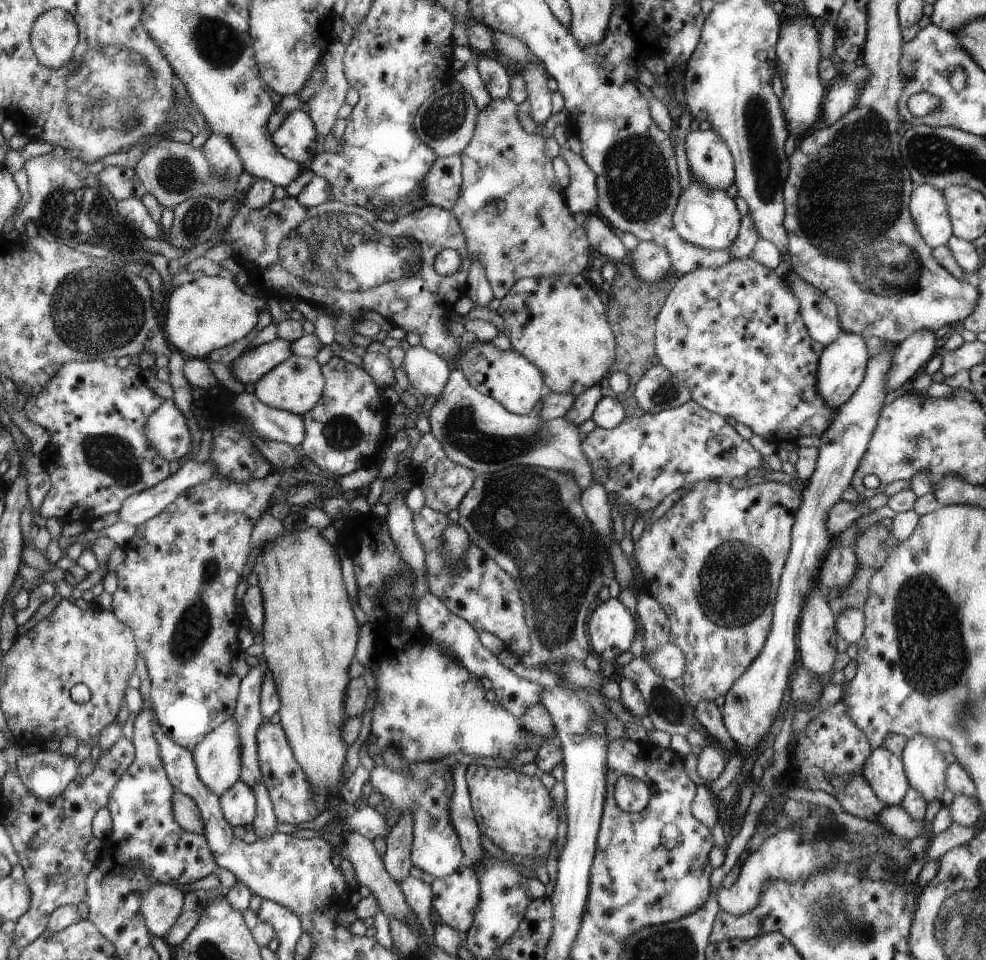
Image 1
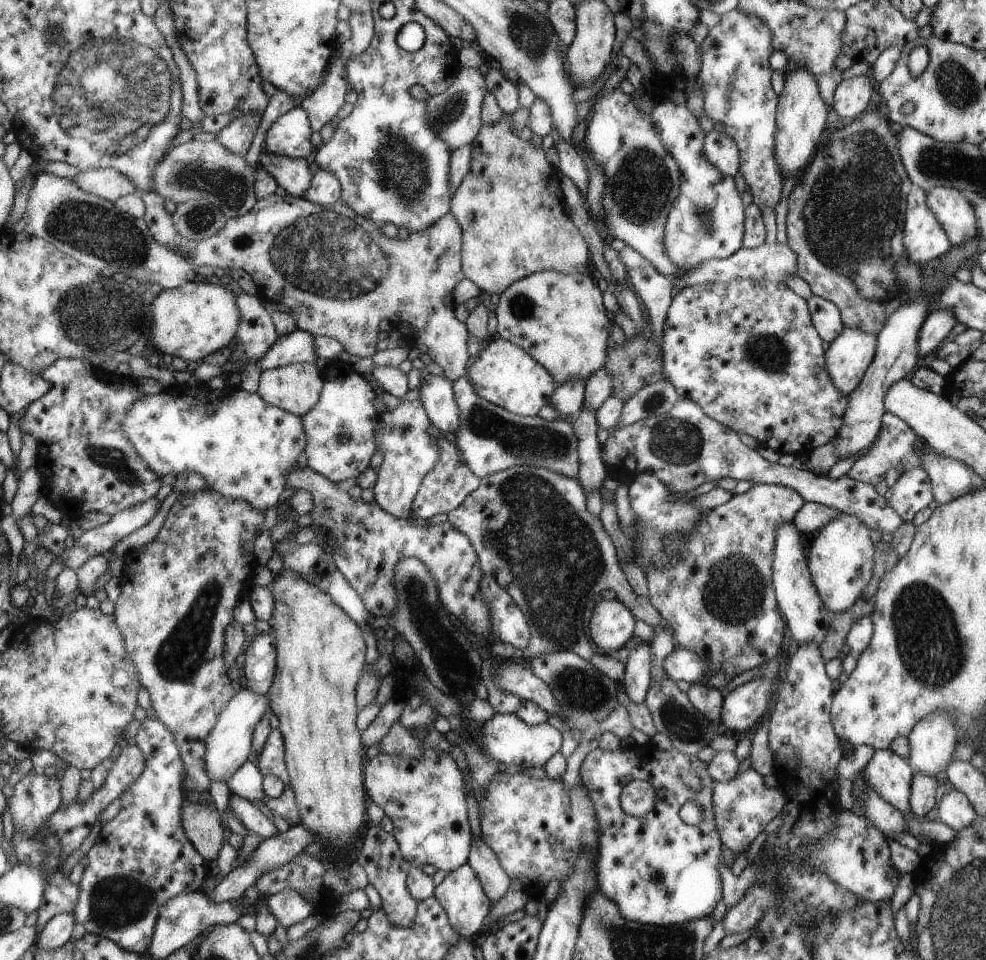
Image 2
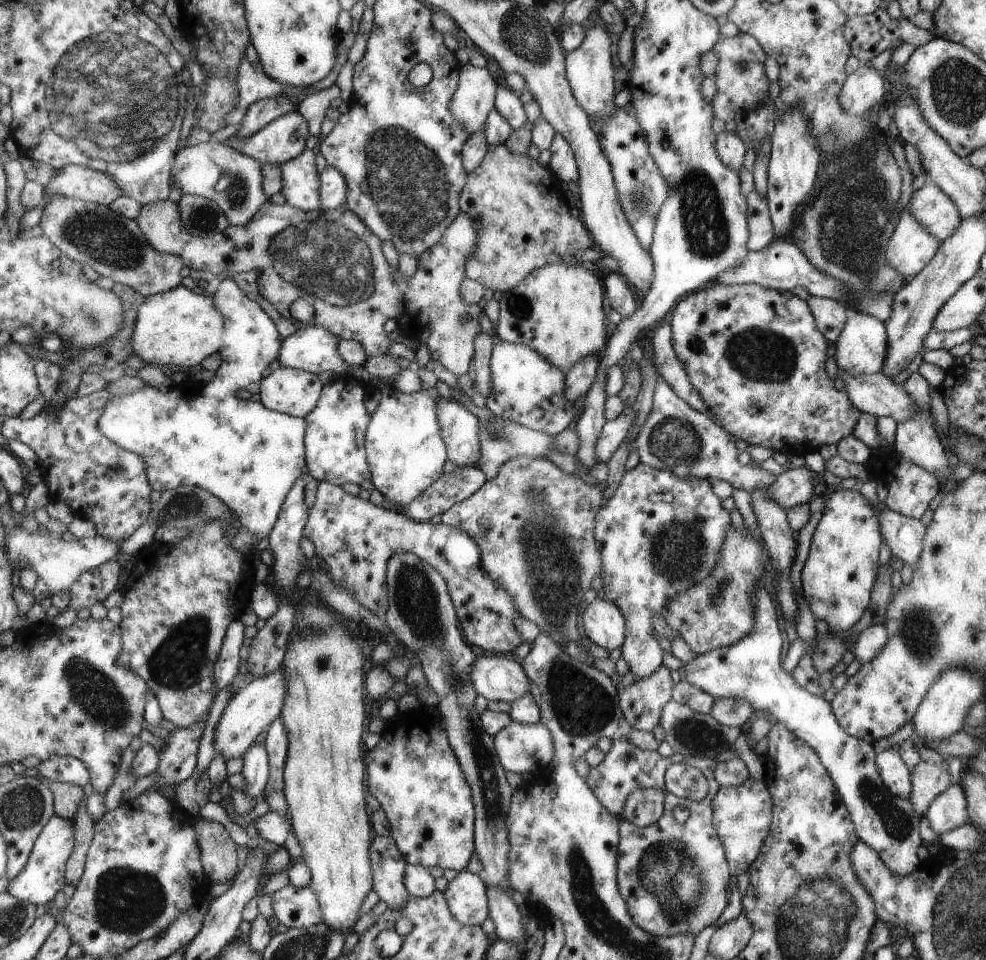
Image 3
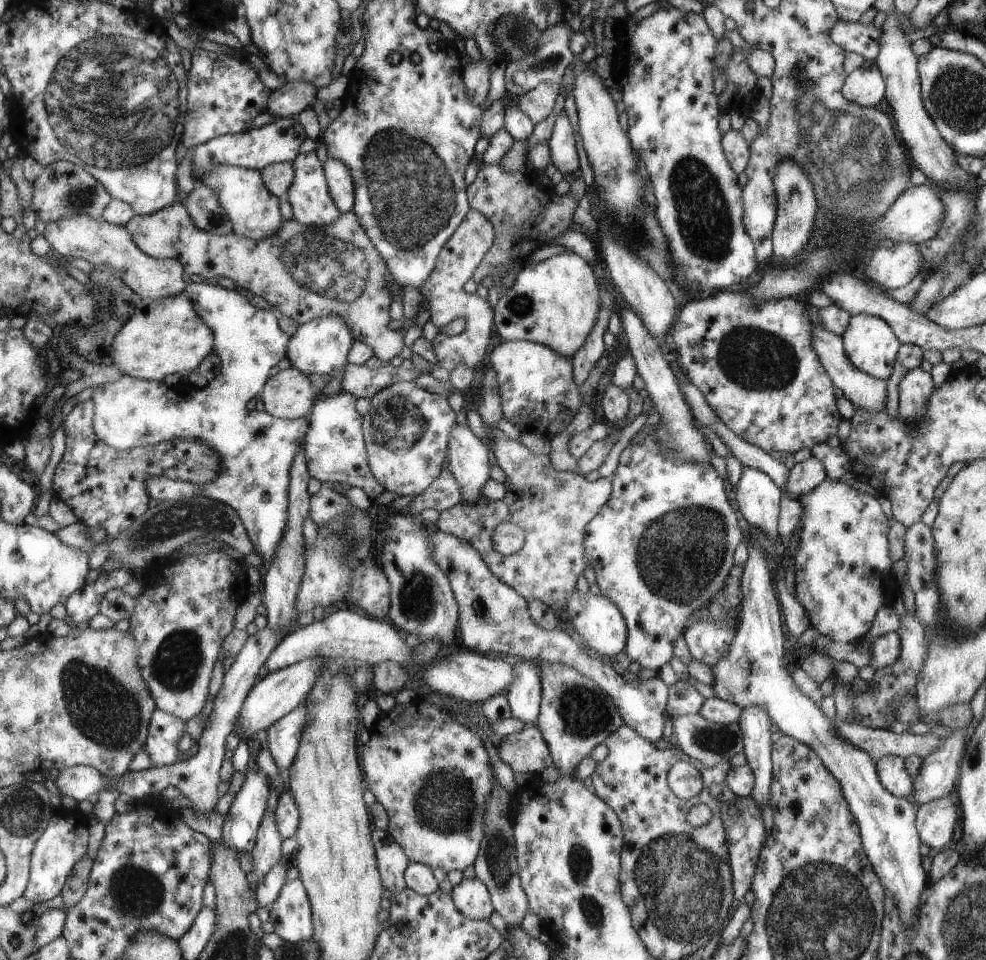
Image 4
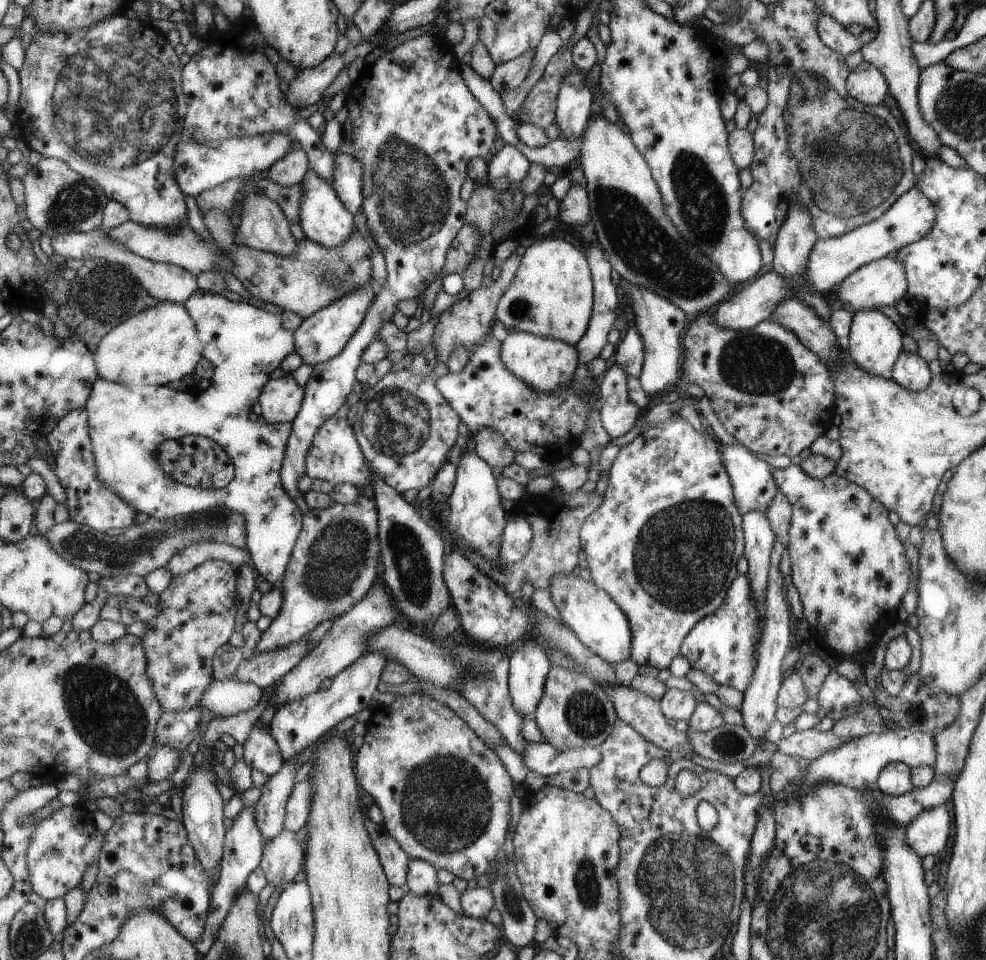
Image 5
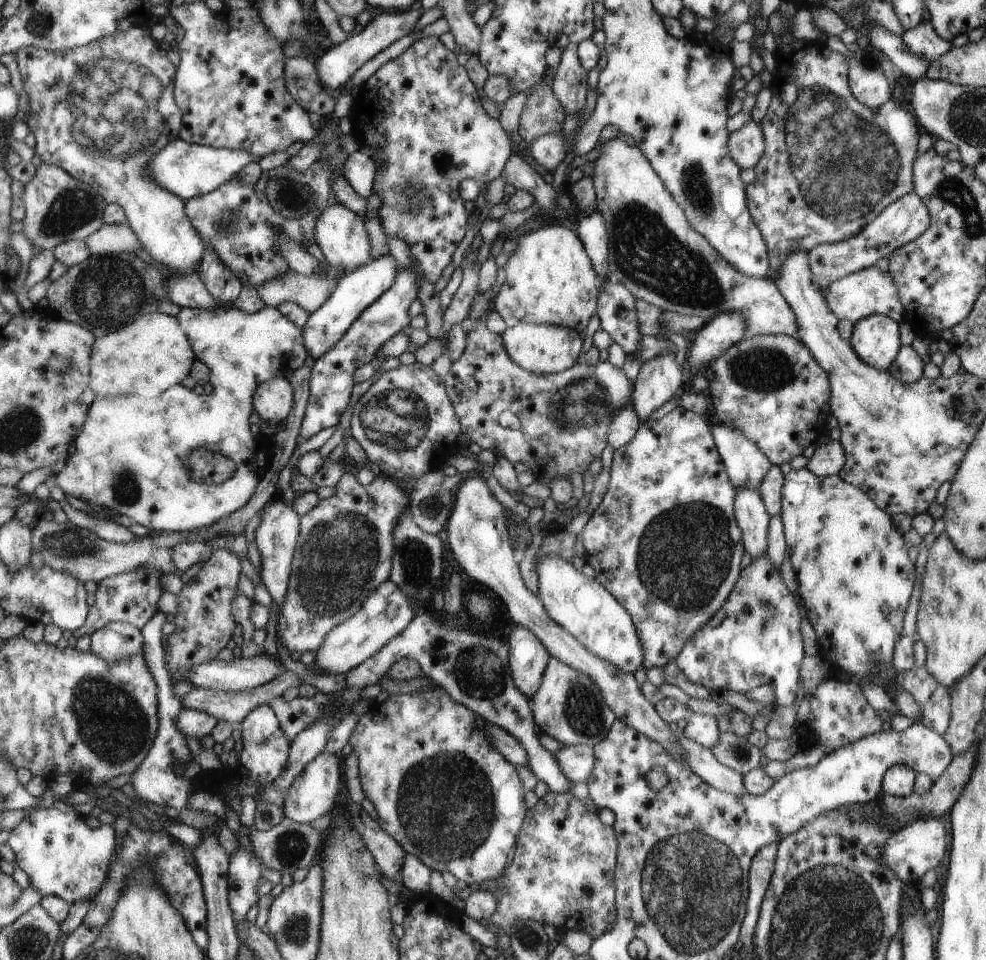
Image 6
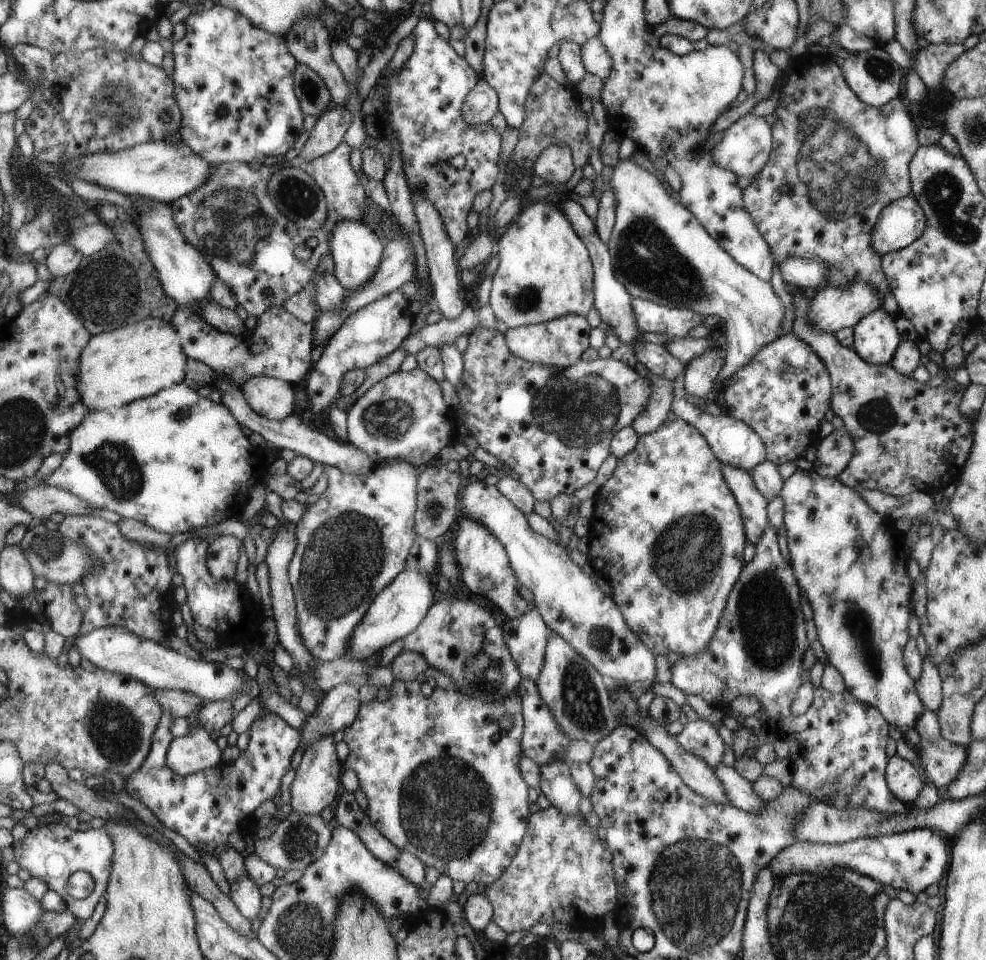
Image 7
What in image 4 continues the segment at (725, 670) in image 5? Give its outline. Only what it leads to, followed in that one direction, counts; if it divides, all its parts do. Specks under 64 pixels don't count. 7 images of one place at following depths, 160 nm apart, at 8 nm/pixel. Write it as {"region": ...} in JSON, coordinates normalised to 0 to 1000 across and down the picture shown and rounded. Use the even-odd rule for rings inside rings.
{"region":[[[710,646],[693,656],[692,664],[699,674],[702,686],[720,696],[739,680],[740,669],[747,660],[747,648],[732,651],[727,647]]]}

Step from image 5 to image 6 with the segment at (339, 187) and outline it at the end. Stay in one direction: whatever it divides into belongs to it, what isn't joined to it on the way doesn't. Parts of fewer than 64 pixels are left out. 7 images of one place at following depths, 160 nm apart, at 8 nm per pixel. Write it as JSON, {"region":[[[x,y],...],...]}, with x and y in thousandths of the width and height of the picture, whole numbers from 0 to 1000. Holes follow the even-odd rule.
{"region":[[[361,156],[352,163],[347,182],[359,195],[359,199],[371,207],[377,201],[377,190],[380,178],[380,167],[374,161]]]}

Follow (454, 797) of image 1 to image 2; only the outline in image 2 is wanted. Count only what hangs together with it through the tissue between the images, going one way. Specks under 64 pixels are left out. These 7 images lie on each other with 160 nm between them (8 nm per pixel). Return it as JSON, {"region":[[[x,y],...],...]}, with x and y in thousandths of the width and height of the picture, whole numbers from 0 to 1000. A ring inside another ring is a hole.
{"region":[[[482,872],[481,880],[477,881],[473,900],[481,906],[488,917],[489,926],[497,936],[498,944],[502,942],[514,927],[517,916],[508,904],[503,890],[488,873]]]}

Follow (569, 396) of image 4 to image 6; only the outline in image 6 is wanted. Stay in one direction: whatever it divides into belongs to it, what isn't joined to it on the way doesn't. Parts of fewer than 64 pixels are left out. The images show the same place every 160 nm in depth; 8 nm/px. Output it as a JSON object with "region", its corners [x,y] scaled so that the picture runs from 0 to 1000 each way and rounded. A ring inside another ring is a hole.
{"region":[[[528,335],[513,342],[507,349],[518,375],[530,385],[546,391],[564,389],[581,381],[584,378],[585,369],[589,367],[589,360],[591,360],[589,348],[585,348],[583,343],[572,340],[540,339]]]}

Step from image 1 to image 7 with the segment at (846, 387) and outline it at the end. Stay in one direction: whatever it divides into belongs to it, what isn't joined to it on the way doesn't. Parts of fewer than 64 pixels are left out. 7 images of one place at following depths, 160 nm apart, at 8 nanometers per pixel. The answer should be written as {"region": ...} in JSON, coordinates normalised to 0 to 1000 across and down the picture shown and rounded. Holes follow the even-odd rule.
{"region":[[[896,321],[879,326],[864,340],[865,360],[863,361],[877,377],[900,380],[906,367],[910,367],[912,348],[902,327]]]}

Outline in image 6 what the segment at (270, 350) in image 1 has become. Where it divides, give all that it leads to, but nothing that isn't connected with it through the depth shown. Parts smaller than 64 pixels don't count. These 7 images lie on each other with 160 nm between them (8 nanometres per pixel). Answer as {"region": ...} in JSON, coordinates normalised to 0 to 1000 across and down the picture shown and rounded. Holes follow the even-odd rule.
{"region":[[[392,264],[344,289],[335,309],[322,323],[313,327],[306,340],[306,352],[313,371],[317,374],[324,373],[342,358],[348,347],[362,333],[364,326],[382,314],[384,308],[396,300],[403,281],[402,271]]]}

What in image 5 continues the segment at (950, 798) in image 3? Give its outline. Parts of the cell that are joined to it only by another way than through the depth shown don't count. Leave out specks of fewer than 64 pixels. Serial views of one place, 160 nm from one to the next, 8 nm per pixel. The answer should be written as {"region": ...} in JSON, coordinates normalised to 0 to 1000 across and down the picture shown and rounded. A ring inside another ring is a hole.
{"region":[[[946,840],[936,844],[922,859],[918,860],[919,881],[936,894],[939,891],[948,892],[954,888],[962,873],[965,852],[958,840]]]}

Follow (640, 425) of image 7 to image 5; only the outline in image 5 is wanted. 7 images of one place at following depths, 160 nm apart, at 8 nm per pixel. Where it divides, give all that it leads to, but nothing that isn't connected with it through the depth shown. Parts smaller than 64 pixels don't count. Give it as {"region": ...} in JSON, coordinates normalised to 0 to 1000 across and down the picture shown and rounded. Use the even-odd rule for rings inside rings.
{"region":[[[632,291],[629,292],[628,299],[640,315],[640,323],[642,323],[644,331],[642,333],[644,335],[643,342],[650,352],[651,381],[646,396],[648,396],[648,402],[650,402],[654,413],[659,416],[659,411],[666,413],[667,408],[676,408],[677,402],[690,392],[689,352],[692,352],[692,348],[699,338],[699,329],[695,328],[678,313],[664,306],[663,303],[642,298]]]}

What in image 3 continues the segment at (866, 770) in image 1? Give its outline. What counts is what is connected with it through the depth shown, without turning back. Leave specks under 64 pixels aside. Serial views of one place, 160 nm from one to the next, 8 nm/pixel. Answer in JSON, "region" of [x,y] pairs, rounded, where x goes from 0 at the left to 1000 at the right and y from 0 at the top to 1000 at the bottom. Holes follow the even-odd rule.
{"region":[[[908,778],[891,783],[886,790],[895,814],[912,831],[923,829],[923,800],[916,794]]]}

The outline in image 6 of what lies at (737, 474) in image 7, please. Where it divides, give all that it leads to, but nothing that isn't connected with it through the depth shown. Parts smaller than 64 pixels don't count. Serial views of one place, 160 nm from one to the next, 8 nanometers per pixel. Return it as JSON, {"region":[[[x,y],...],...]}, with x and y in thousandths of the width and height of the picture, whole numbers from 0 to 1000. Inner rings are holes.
{"region":[[[758,507],[745,508],[744,539],[753,552],[754,569],[762,583],[776,576],[779,568],[779,535],[776,524],[768,510]]]}

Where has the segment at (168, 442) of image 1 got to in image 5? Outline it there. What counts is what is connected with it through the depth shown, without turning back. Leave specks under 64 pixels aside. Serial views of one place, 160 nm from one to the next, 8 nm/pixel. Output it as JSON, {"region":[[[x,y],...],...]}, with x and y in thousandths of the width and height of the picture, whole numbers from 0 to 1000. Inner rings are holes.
{"region":[[[198,302],[189,316],[190,324],[197,333],[206,360],[205,373],[212,375],[216,391],[209,406],[184,408],[171,402],[147,401],[133,404],[121,398],[100,394],[88,419],[91,433],[91,454],[95,463],[96,483],[99,498],[109,504],[121,519],[133,525],[145,539],[159,542],[190,540],[190,535],[202,535],[206,531],[230,529],[246,535],[248,540],[247,567],[259,594],[275,609],[283,607],[293,588],[303,552],[306,536],[295,517],[286,508],[285,489],[289,479],[290,461],[293,459],[295,442],[269,442],[255,440],[253,425],[261,419],[265,404],[283,389],[287,374],[299,367],[298,346],[286,340],[286,333],[265,321],[259,321],[240,309]],[[191,453],[206,454],[216,458],[237,482],[236,499],[226,508],[206,509],[192,507],[173,498],[161,477],[161,465],[165,460],[182,458]]]}

